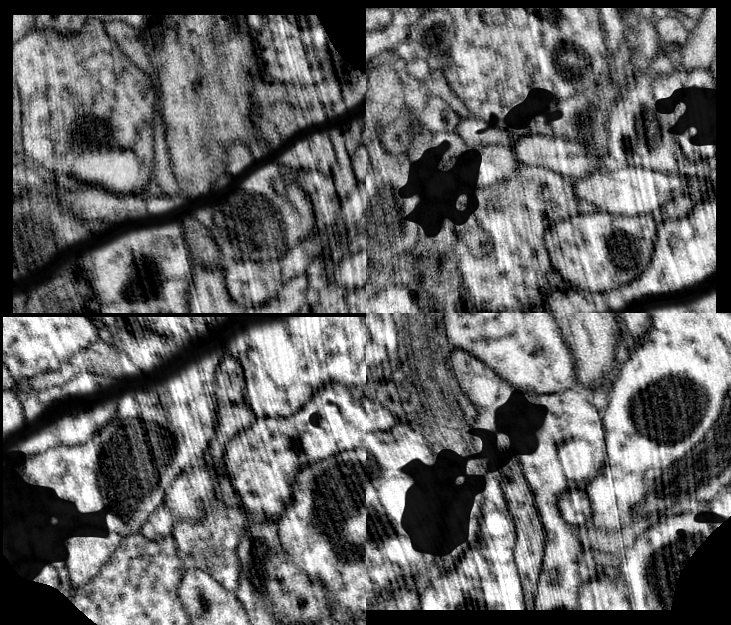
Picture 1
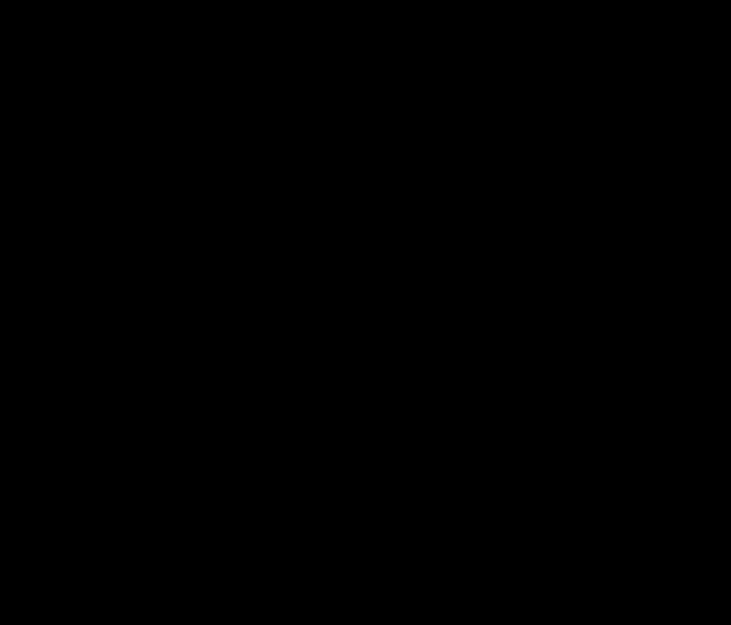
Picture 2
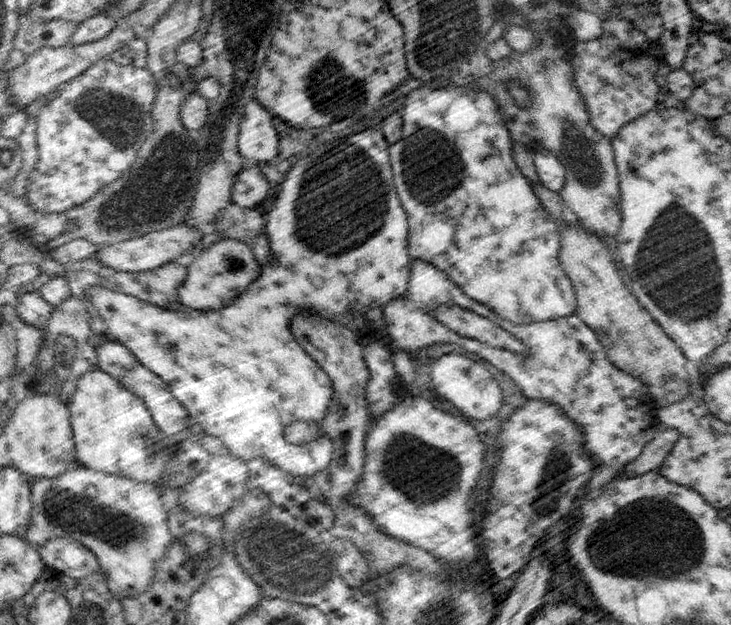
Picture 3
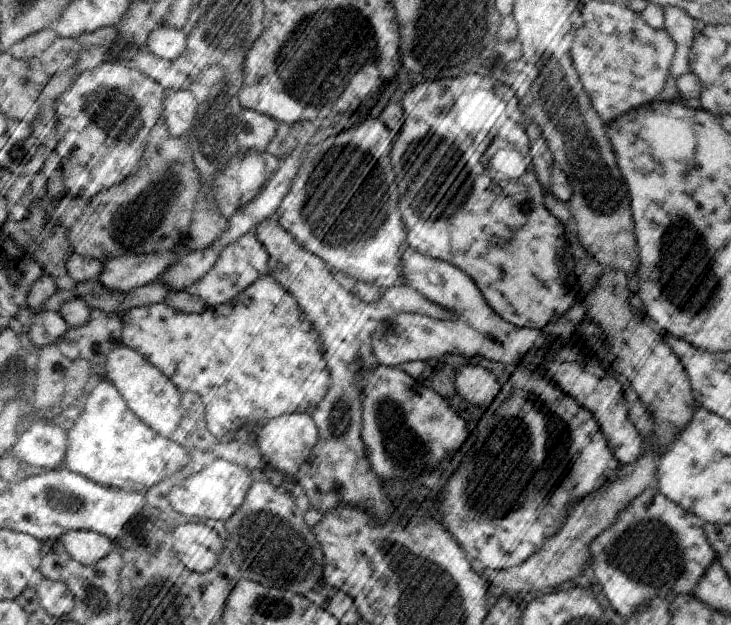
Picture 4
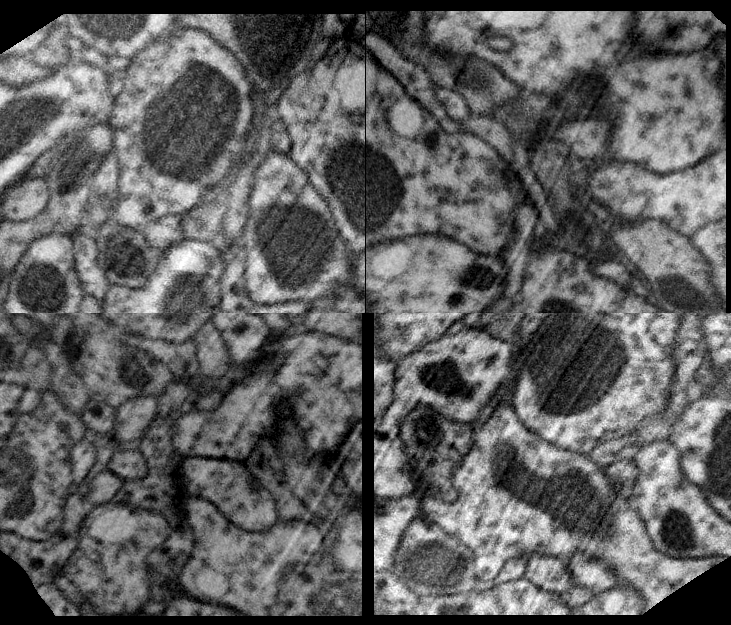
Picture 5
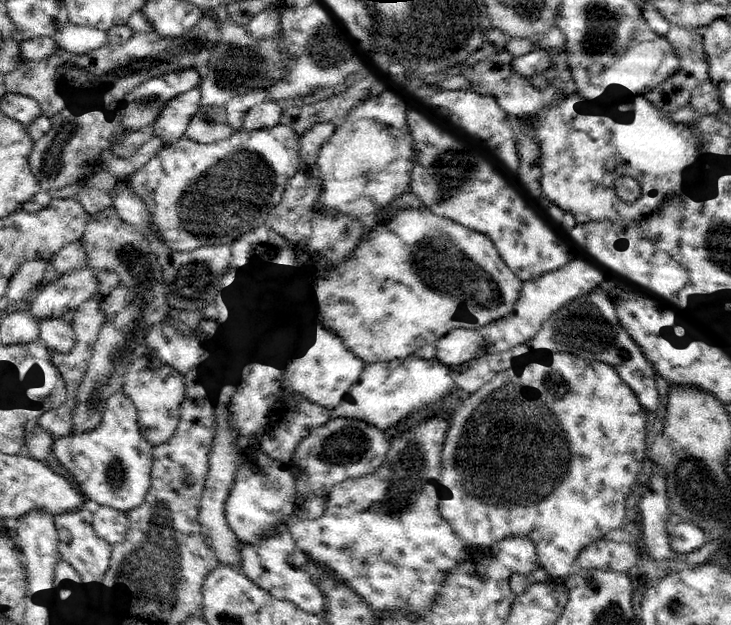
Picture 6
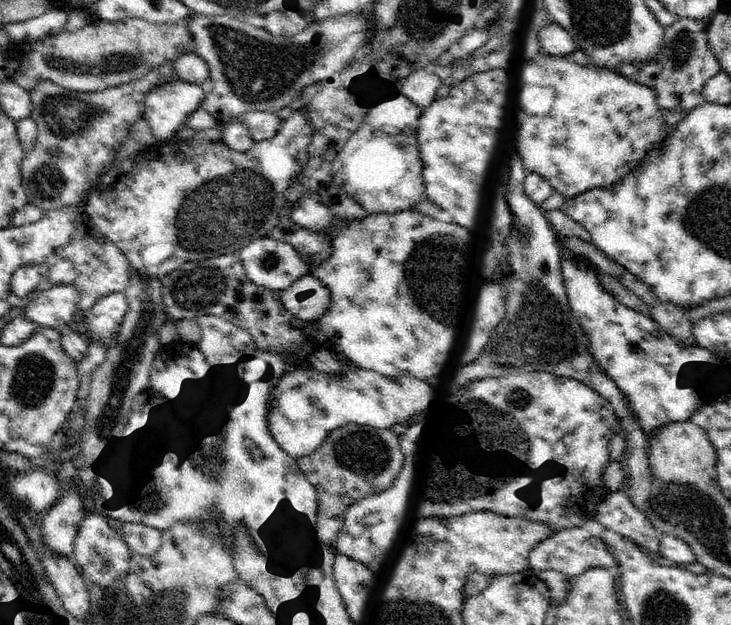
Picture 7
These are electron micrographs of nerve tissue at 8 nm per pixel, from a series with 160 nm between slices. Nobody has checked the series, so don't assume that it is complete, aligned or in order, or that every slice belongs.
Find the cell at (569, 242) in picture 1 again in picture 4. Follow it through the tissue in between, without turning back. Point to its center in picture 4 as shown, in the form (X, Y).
(240, 265)

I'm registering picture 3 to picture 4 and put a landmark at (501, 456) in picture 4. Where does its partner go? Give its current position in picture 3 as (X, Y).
(502, 459)

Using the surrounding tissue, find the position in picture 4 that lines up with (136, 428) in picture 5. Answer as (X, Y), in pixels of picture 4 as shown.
(97, 295)

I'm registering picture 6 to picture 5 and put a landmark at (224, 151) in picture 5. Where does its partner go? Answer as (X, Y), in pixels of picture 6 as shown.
(353, 79)

